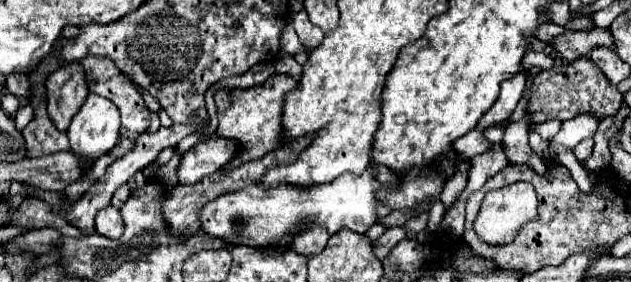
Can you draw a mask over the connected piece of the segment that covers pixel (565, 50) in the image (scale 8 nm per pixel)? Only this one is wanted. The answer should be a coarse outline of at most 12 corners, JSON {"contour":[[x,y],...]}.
{"contour":[[609,29],[565,31],[549,45],[569,63],[615,49]]}

